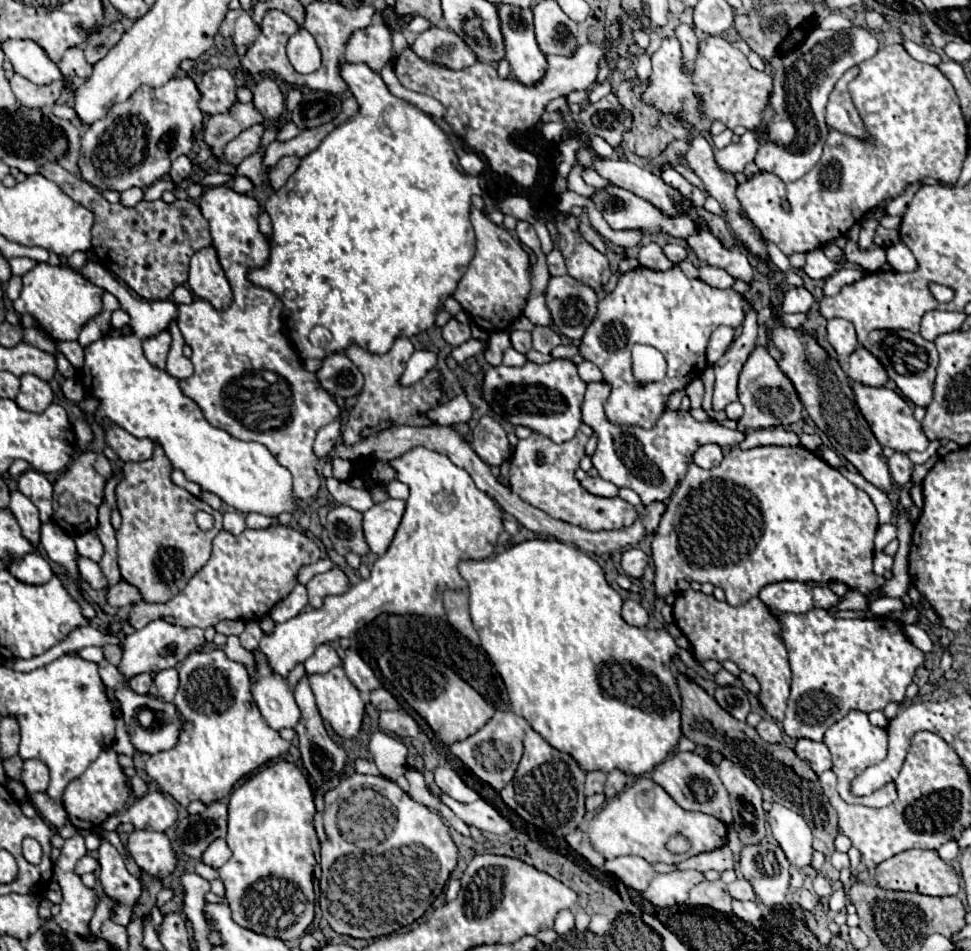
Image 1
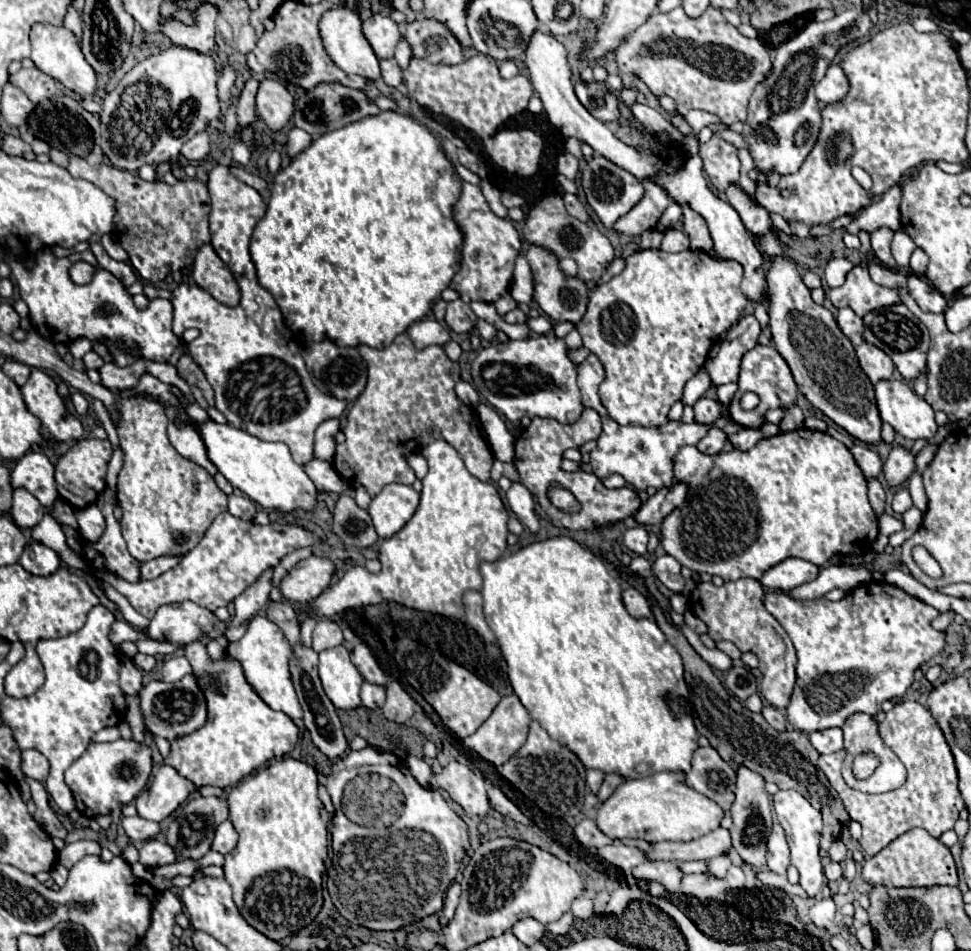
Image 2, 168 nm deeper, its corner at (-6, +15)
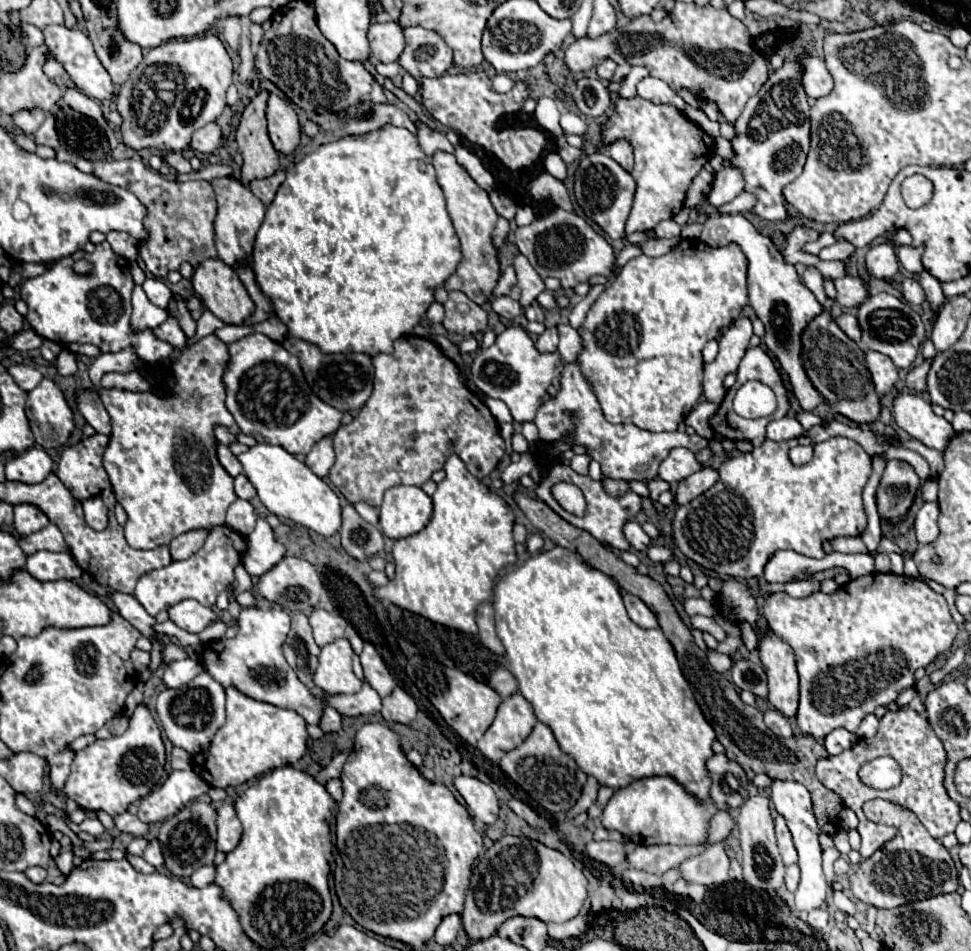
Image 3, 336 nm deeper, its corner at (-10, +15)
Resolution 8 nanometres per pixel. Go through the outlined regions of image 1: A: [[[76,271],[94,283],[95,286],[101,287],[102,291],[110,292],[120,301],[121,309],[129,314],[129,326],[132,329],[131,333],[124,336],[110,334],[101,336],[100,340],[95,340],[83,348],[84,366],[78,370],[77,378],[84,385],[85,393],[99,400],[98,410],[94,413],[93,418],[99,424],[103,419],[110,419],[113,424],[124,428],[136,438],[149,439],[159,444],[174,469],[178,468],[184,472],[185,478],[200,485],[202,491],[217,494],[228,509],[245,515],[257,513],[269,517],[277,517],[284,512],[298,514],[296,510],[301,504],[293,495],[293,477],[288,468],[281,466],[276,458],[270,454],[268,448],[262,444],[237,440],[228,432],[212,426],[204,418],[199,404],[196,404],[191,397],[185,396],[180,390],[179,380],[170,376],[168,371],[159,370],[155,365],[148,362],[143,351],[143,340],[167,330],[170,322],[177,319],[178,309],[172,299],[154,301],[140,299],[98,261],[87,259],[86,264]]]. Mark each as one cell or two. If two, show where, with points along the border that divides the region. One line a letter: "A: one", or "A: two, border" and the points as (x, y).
A: one

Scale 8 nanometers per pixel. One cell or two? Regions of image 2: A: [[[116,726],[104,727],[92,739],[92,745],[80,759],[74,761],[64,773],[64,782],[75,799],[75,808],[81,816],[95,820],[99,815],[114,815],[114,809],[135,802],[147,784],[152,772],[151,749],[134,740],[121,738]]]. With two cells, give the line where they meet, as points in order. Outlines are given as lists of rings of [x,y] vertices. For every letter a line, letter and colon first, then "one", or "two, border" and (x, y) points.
A: two, border (120, 739), (106, 741), (93, 742)

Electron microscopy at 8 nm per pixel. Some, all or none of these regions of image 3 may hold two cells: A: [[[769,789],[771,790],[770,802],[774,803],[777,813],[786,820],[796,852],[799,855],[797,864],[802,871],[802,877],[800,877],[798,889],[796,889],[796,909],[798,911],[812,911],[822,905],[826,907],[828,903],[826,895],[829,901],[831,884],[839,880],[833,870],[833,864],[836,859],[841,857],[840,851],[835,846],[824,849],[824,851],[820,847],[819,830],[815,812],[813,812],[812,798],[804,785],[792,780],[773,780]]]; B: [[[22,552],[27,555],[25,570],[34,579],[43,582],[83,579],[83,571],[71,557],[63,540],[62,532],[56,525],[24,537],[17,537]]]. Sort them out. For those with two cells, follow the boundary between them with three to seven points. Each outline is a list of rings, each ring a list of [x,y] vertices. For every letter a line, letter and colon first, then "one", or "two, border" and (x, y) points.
A: two, border (823, 851), (821, 853), (822, 872), (830, 885)
B: two, border (68, 552), (43, 549), (27, 556)

